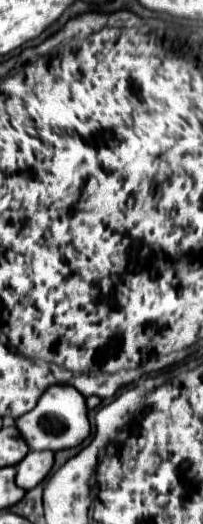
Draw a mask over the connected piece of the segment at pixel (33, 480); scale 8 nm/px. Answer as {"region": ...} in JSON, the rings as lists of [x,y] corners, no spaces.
{"region":[[[30,451],[18,465],[16,465],[16,485],[30,491],[34,489],[52,469],[54,453],[52,451]]]}

